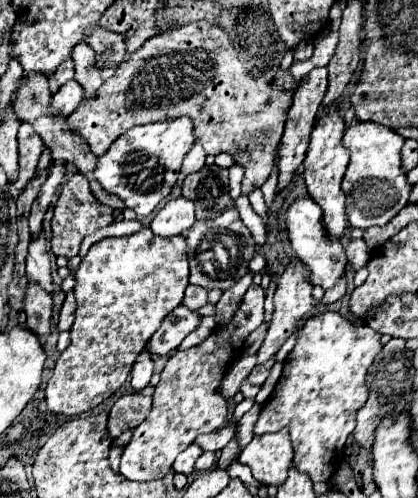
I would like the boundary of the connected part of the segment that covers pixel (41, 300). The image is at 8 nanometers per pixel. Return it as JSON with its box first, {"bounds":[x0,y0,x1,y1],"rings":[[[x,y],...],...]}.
{"bounds":[24,283,52,341],"rings":[[[30,283],[24,303],[26,303],[26,317],[28,317],[26,327],[34,331],[42,341],[48,341],[50,321],[52,321],[52,297],[40,291],[36,283]]]}

